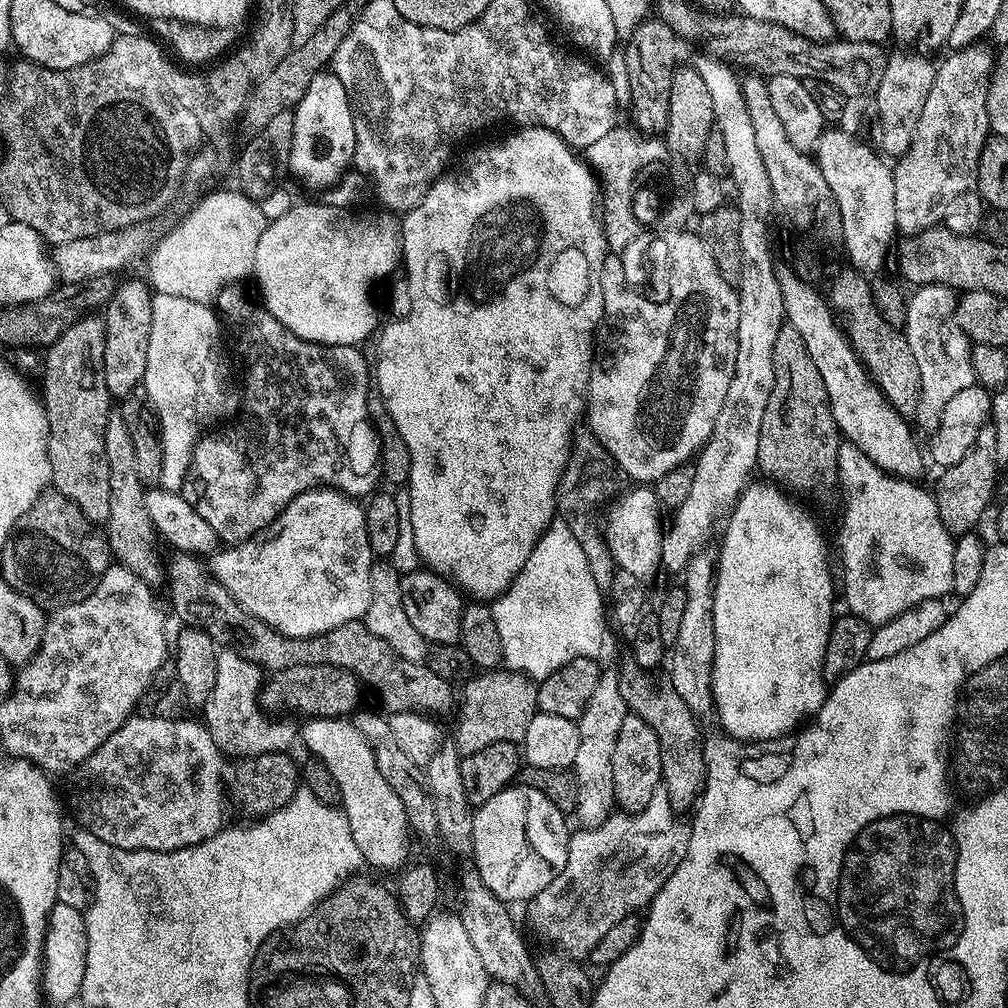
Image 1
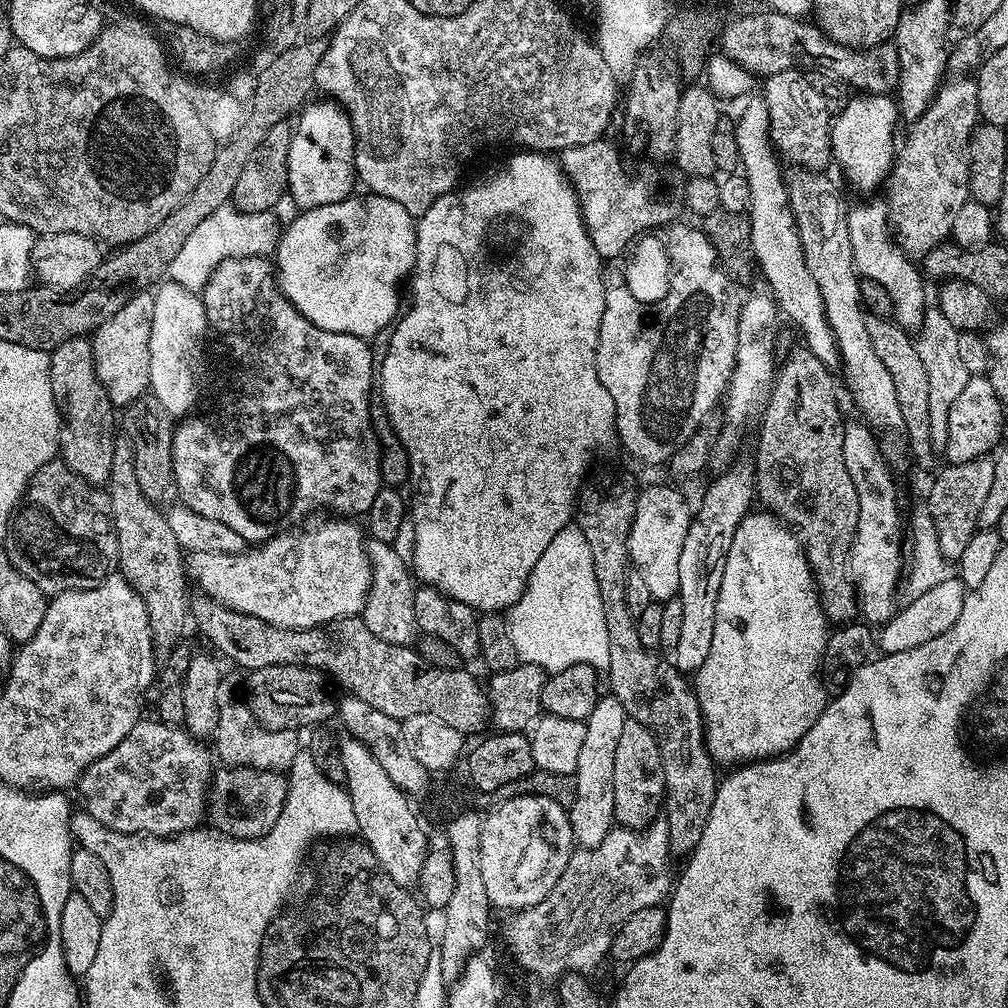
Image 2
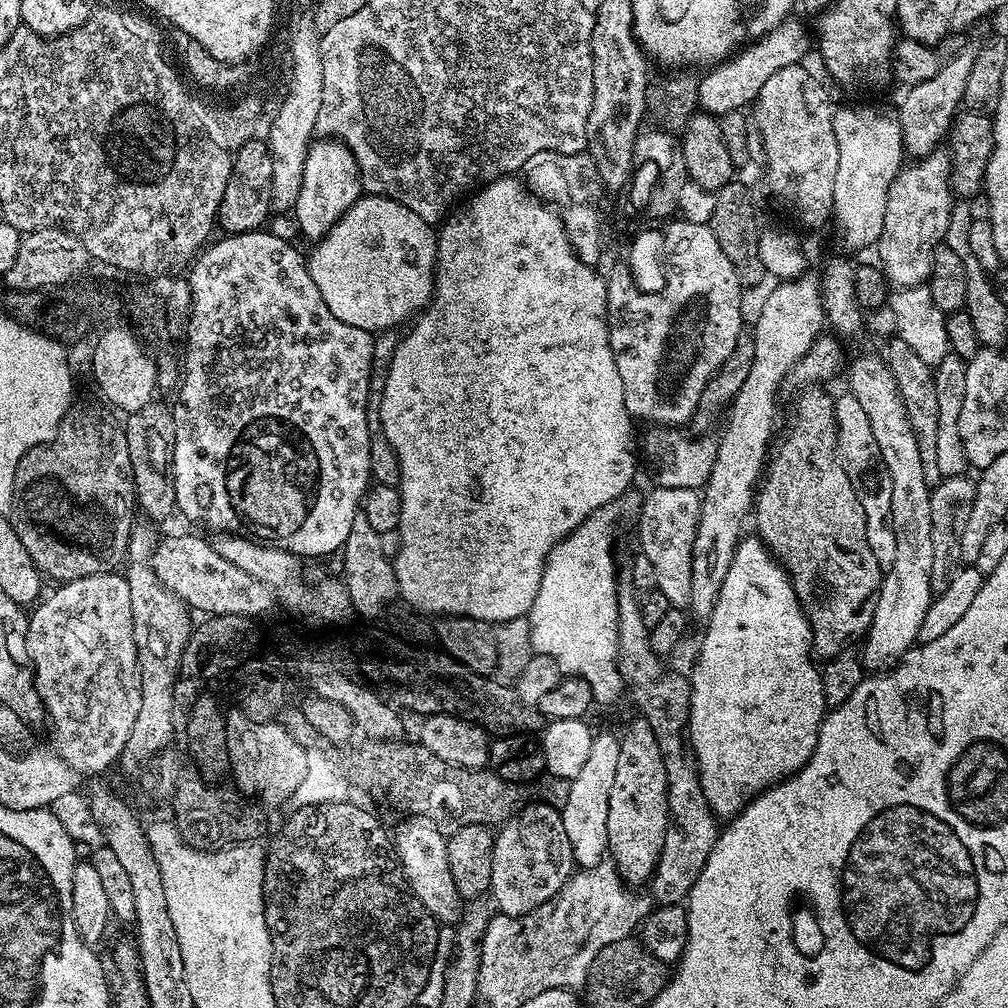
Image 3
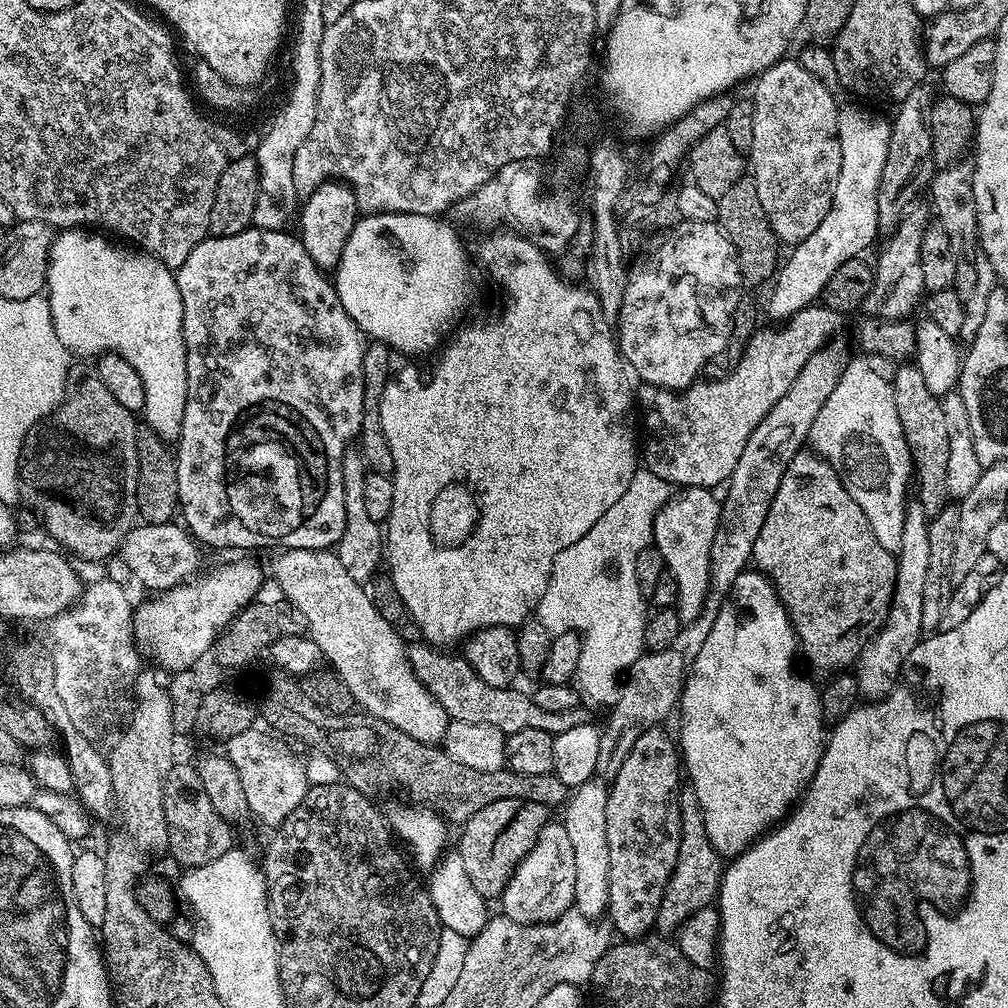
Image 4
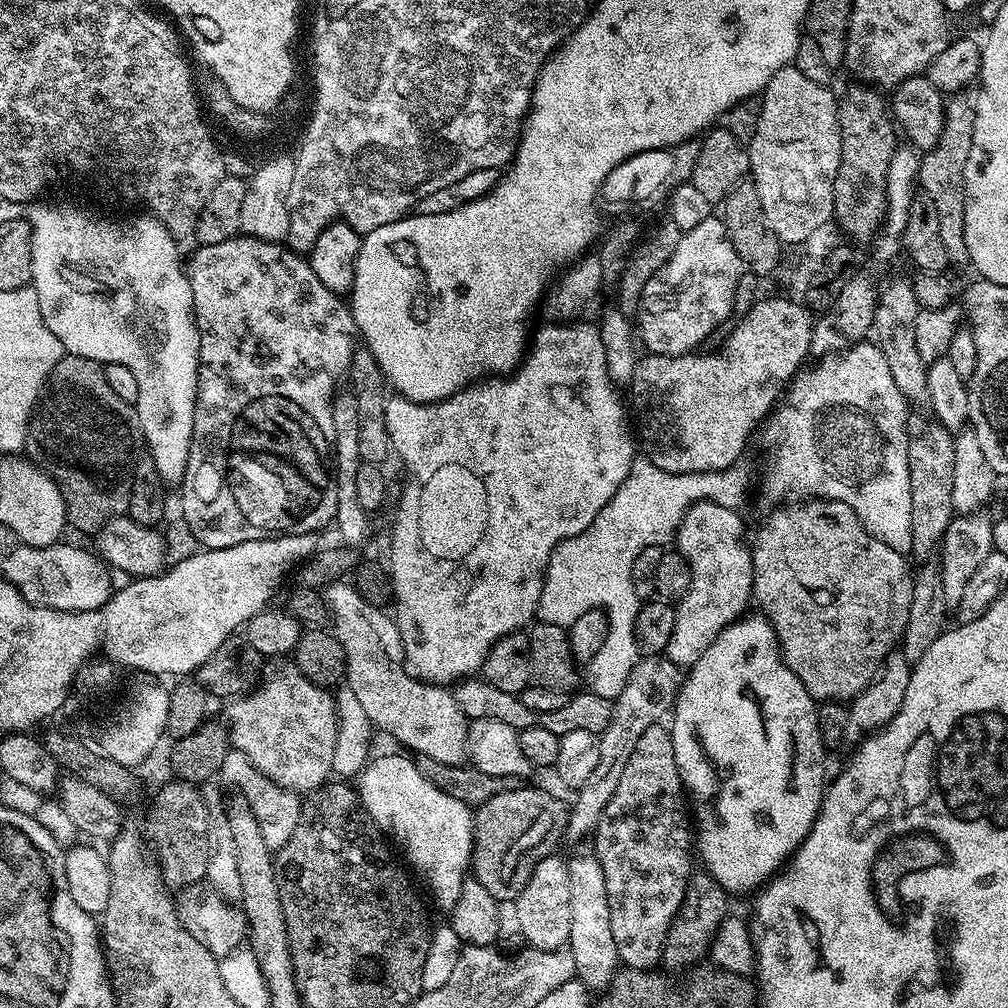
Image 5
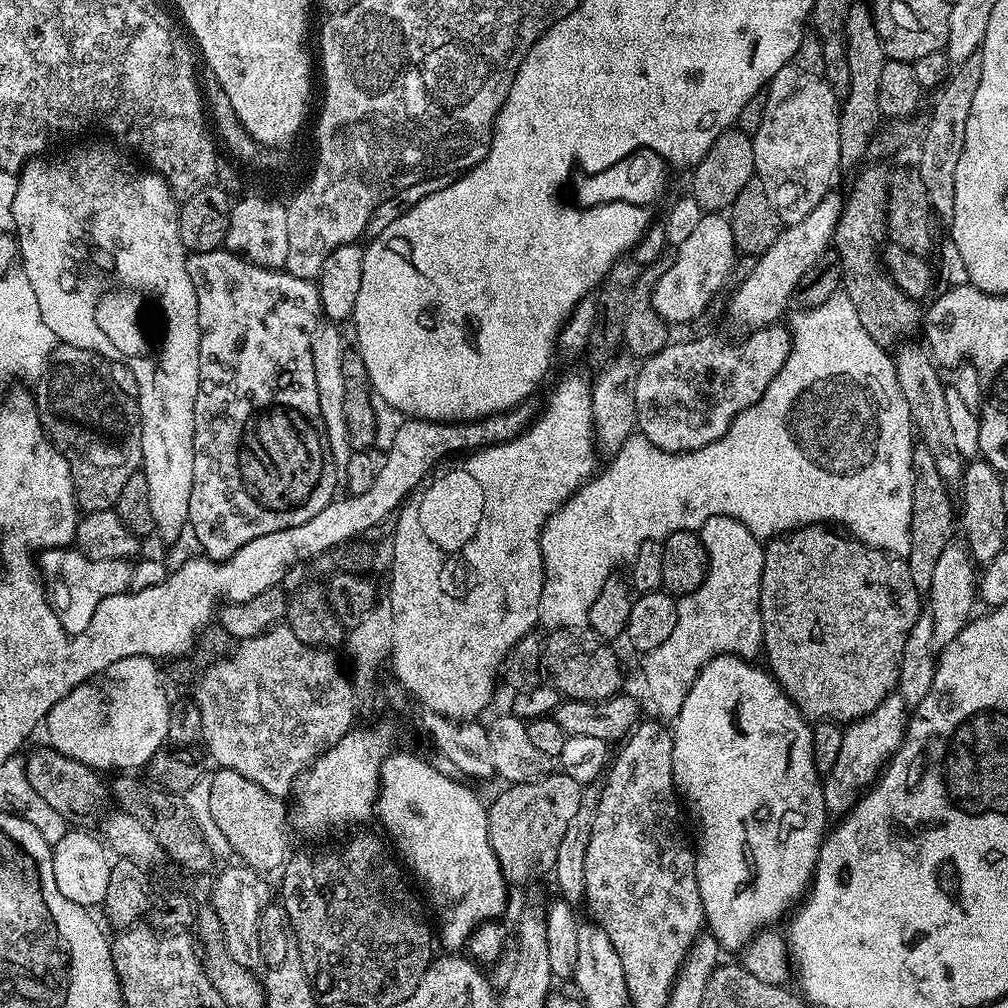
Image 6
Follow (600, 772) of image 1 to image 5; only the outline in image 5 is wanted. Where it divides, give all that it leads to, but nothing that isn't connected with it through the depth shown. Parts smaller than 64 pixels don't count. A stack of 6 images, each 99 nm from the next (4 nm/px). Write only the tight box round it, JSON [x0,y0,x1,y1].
[566,852,618,990]

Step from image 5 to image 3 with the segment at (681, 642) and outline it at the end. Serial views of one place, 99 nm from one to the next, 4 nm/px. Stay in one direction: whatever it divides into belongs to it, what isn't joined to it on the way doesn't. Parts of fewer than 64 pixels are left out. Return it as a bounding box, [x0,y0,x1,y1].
[639,487,701,609]

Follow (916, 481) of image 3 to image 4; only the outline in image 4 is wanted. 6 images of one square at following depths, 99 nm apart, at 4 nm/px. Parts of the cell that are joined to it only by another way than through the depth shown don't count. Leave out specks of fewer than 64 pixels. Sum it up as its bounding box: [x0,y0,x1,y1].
[854,499,930,701]

